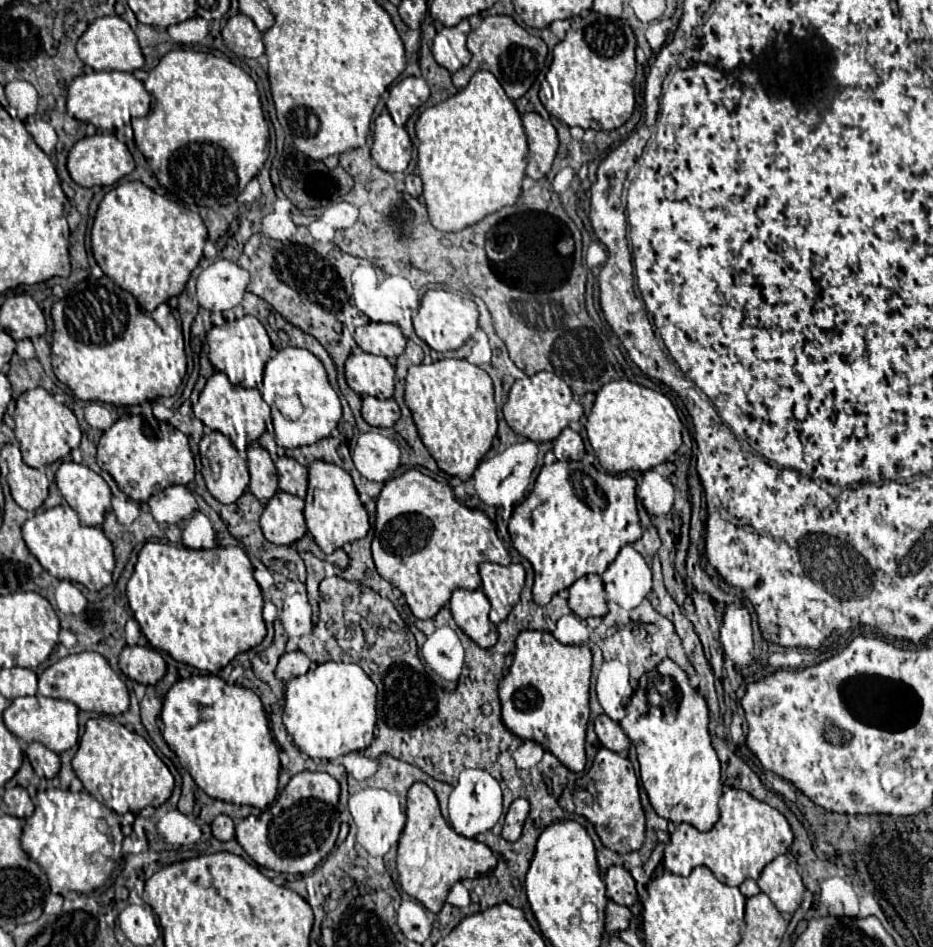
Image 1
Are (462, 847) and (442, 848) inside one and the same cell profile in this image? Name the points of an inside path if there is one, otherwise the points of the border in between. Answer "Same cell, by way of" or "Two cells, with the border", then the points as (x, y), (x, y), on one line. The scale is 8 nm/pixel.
Same cell, by way of (464, 843)

